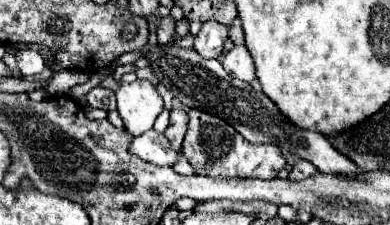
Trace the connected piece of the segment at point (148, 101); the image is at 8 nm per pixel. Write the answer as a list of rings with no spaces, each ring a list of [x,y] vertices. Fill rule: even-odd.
[[[148,80],[122,84],[116,90],[116,100],[118,114],[124,120],[124,128],[134,136],[150,130],[158,114],[164,110],[162,96]]]

